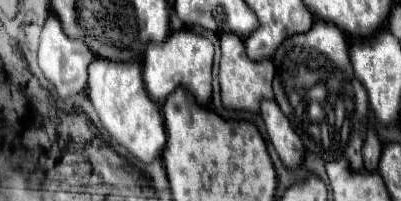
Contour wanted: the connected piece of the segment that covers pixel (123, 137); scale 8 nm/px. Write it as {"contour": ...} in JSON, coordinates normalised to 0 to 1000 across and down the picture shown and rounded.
{"contour":[[[242,284],[222,323],[217,483],[227,493],[267,662],[327,771],[337,771],[357,811],[377,811],[401,771],[416,701],[416,662],[397,532],[362,463],[347,313],[287,313]]]}

